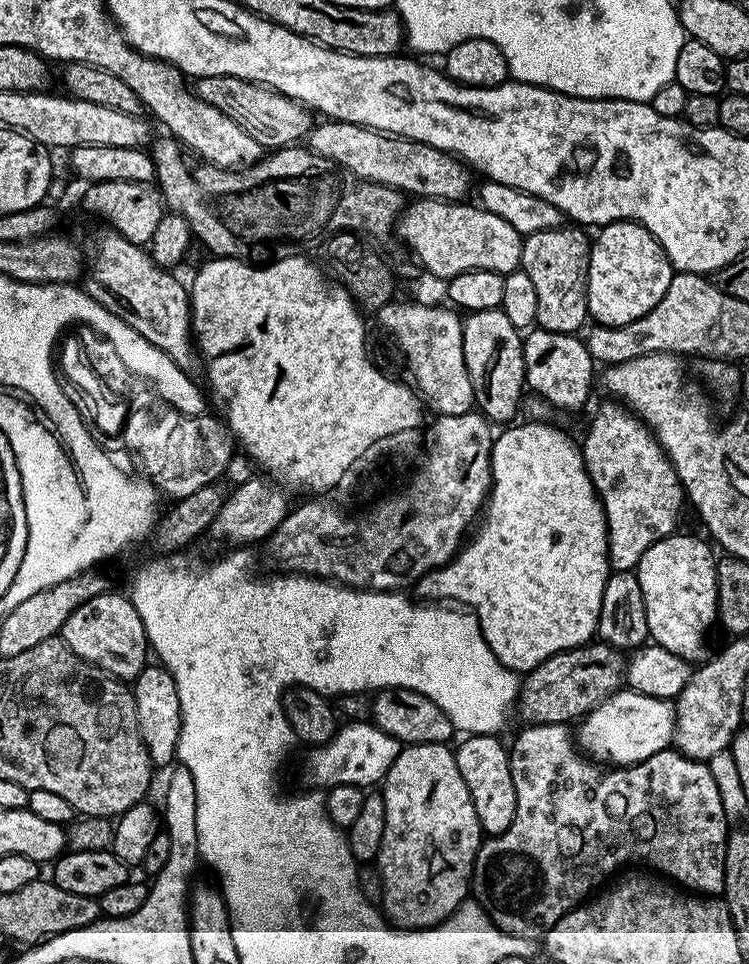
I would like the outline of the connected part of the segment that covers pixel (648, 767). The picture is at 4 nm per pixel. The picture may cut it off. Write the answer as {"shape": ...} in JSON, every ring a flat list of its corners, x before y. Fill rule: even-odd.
{"shape":[[530,724,521,727,516,741,510,744,508,761,510,762,510,774,514,778,514,790,516,791,516,809,514,810,514,822,502,834,488,836,476,851,476,863,472,866,471,895,476,903,484,907,484,913,492,919,504,932,515,936,529,938,543,937,548,929,563,918,571,908,579,908,601,887,607,876,615,877,619,868,627,864,649,864,649,869,655,870,661,877,675,882,688,890,695,890,700,894,720,894,724,890,724,859,728,849,730,835,730,819,724,812,722,797,718,792,718,785,714,780,709,765,702,760,692,760,677,750,665,750,646,758,641,764,629,764,627,766,608,767,593,762,583,755,577,741,568,731,566,724]]}

